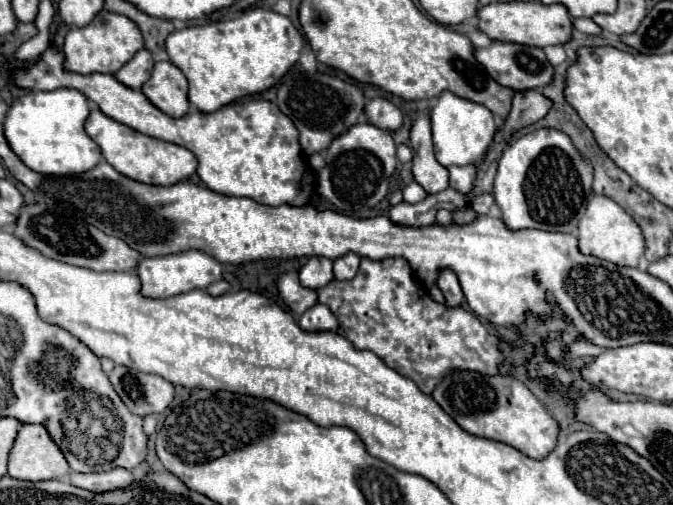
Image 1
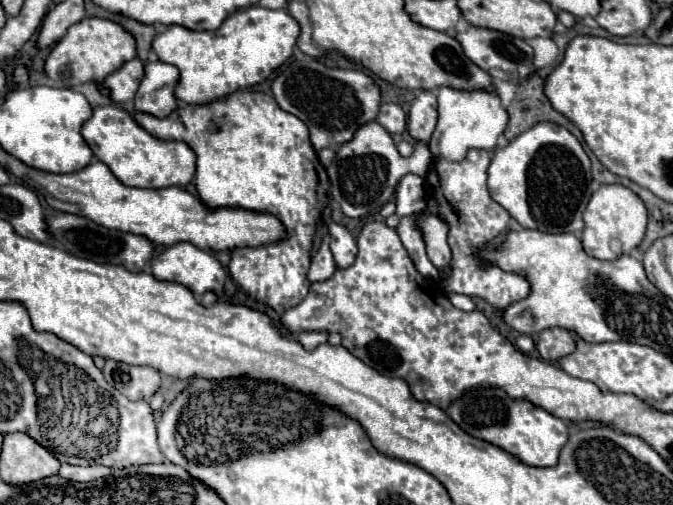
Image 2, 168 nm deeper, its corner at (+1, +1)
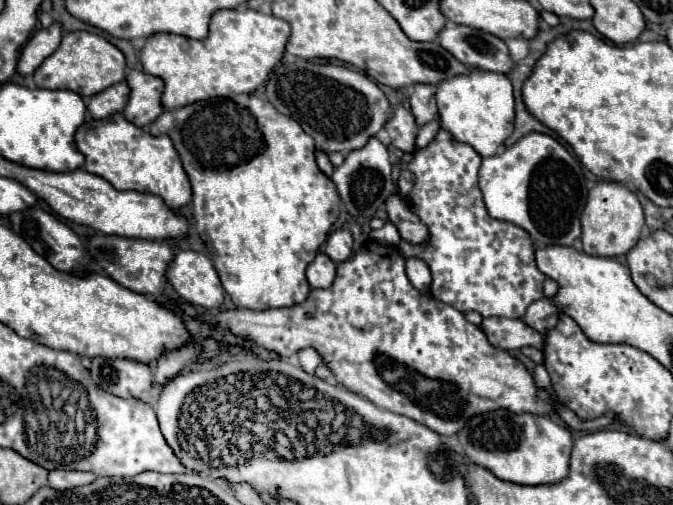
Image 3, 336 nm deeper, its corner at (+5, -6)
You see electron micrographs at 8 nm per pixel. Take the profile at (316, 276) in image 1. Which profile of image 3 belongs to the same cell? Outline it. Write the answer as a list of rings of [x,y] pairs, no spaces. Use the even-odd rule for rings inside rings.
[[[317,253],[317,257],[307,267],[307,281],[313,289],[329,287],[335,279],[335,263],[325,253]]]

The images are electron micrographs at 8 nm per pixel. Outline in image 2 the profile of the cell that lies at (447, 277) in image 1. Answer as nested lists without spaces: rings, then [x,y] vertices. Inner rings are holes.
[[[427,214],[421,216],[419,226],[423,230],[423,238],[427,244],[427,256],[429,256],[431,264],[443,276],[447,276],[447,272],[451,270],[451,250],[447,244],[449,226],[439,216],[427,216]]]

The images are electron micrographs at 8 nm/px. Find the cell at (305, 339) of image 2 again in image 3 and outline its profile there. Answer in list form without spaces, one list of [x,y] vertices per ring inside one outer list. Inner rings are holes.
[[[305,349],[305,351],[299,351],[299,363],[307,373],[313,373],[321,363],[321,357],[313,349]]]

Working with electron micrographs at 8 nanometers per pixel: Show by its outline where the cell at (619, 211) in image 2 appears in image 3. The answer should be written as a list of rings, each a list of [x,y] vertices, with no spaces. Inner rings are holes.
[[[599,181],[587,197],[587,205],[581,215],[583,225],[583,251],[587,255],[599,255],[599,257],[617,257],[625,255],[641,237],[641,229],[645,225],[643,207],[637,199],[637,193],[621,183],[615,181]]]

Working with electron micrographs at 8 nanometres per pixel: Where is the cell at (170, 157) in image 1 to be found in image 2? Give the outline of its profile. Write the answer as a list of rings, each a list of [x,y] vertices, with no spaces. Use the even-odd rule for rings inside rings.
[[[107,104],[93,110],[93,116],[83,124],[81,130],[85,142],[93,154],[109,166],[109,170],[125,184],[137,188],[169,188],[169,186],[187,186],[195,176],[195,152],[185,142],[167,142],[145,132],[133,116],[117,106]]]

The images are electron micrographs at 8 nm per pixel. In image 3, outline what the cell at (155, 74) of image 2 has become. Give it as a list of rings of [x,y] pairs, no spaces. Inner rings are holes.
[[[129,71],[125,81],[131,89],[129,103],[123,111],[125,119],[137,127],[149,127],[163,113],[163,81],[143,71]]]

